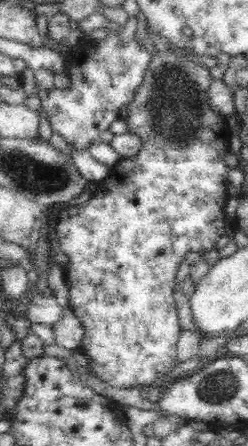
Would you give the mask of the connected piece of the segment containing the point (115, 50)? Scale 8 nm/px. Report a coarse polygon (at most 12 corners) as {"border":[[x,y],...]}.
{"border":[[118,34],[68,50],[71,86],[35,89],[87,151],[136,98],[151,53]]}

